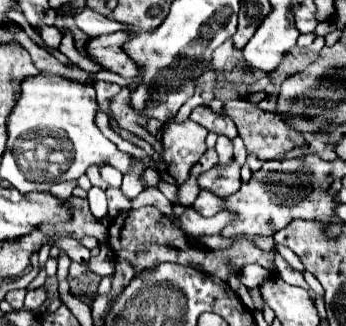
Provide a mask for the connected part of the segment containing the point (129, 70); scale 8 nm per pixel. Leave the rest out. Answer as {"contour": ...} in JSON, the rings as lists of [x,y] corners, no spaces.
{"contour":[[[129,31],[95,37],[87,45],[87,53],[97,65],[101,65],[107,71],[113,71],[124,78],[139,77],[135,61],[123,51],[123,43],[127,43],[127,39],[131,39]]]}

